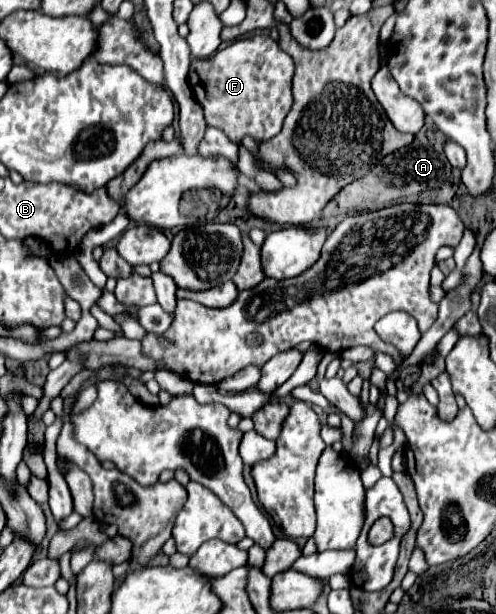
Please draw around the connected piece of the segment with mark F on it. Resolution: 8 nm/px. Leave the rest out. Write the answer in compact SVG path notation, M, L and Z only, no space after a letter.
M271 36L239 38L229 46L225 46L223 50L219 50L217 54L213 54L211 58L191 60L189 66L189 84L193 88L197 102L205 112L205 122L209 126L221 128L233 142L241 142L243 136L267 140L281 132L283 120L293 106L291 78L293 78L293 60L279 48L279 44Z

